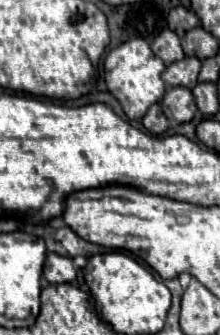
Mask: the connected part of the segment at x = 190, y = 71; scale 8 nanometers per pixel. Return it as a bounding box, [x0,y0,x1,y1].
[162,56,200,88]

